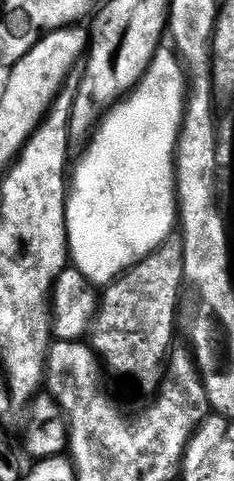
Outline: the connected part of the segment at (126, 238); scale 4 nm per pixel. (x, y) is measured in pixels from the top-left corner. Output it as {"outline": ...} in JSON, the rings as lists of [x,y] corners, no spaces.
{"outline":[[[169,48],[158,50],[151,60],[145,75],[141,81],[125,95],[124,98],[113,103],[107,113],[97,123],[88,139],[89,147],[85,150],[85,155],[77,162],[77,171],[72,171],[71,185],[67,190],[67,201],[65,203],[65,223],[67,224],[67,236],[69,237],[69,258],[72,265],[82,274],[94,287],[104,288],[110,282],[114,282],[121,277],[126,270],[141,262],[151,252],[155,252],[174,233],[179,222],[179,211],[177,208],[177,167],[175,165],[175,155],[177,152],[177,138],[181,134],[181,121],[185,119],[185,103],[187,101],[187,78],[183,73],[183,67],[174,51]]]}

